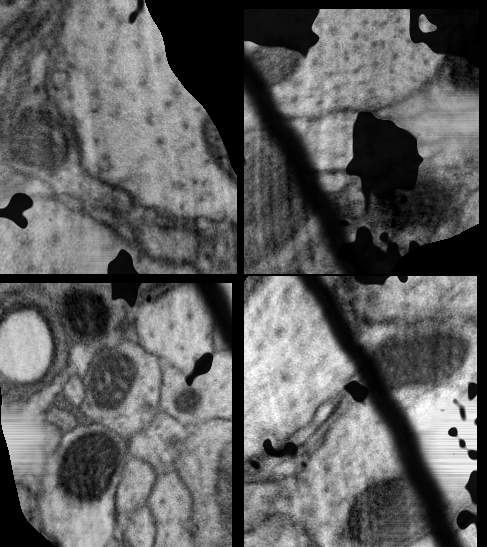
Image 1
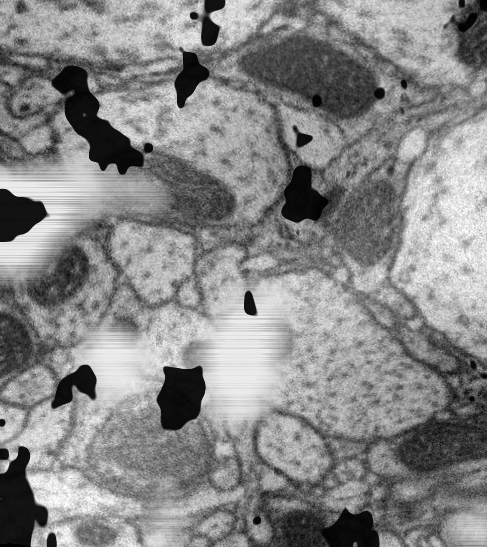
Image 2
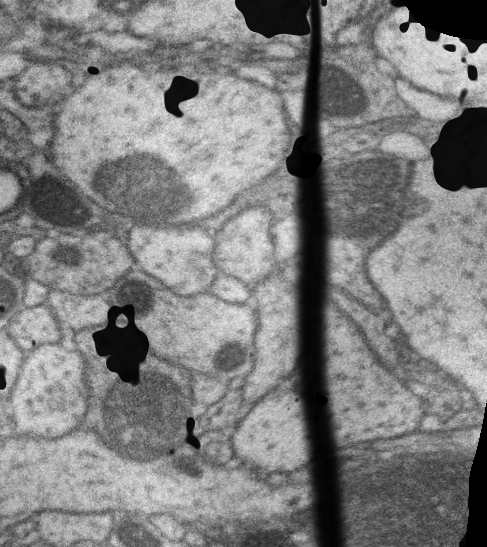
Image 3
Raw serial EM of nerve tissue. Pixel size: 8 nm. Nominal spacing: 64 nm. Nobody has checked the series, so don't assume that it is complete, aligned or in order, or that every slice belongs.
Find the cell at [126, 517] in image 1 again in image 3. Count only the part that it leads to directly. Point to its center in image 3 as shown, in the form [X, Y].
[35, 326]

